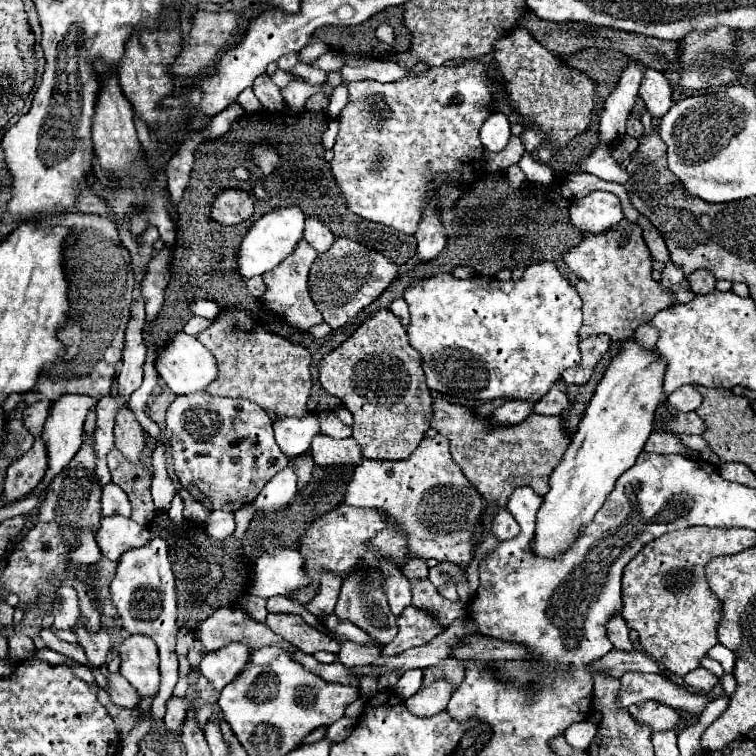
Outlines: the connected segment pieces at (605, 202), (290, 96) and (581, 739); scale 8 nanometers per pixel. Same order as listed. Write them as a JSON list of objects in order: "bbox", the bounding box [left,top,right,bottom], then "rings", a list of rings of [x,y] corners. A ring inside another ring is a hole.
[{"bbox":[570,191,624,235],"rings":[[[592,191],[570,205],[570,223],[582,235],[596,235],[612,229],[624,219],[620,199],[608,191]]]},{"bbox":[280,81,320,113],"rings":[[[292,81],[290,85],[282,87],[280,89],[284,101],[292,107],[292,113],[300,113],[304,109],[304,101],[314,95],[314,93],[320,93],[320,87],[312,87],[304,81]]]},{"bbox":[570,721,596,749],"rings":[[[590,721],[574,723],[570,727],[570,745],[574,749],[588,749],[594,735],[596,735],[596,725],[594,723],[590,723]]]}]

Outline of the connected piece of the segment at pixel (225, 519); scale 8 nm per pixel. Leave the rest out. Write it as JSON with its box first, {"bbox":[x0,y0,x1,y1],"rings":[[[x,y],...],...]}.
{"bbox":[204,511,236,541],"rings":[[[212,511],[210,521],[206,519],[206,523],[204,523],[204,531],[210,537],[214,537],[216,541],[222,541],[222,539],[230,537],[234,533],[234,527],[236,527],[234,515],[228,513],[228,511]]]}

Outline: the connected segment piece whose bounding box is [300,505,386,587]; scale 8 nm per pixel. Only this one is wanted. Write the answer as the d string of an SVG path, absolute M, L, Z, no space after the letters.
M340 505L338 509L316 519L312 523L312 527L304 533L302 549L300 549L300 553L306 559L304 569L310 575L310 579L314 581L312 585L314 587L320 585L322 571L332 569L340 577L350 575L350 569L354 569L356 563L360 563L360 555L366 551L364 541L374 537L378 533L378 529L382 531L384 527L386 527L386 523L384 523L382 515L378 513L378 509L362 509L362 507L350 507L350 505Z

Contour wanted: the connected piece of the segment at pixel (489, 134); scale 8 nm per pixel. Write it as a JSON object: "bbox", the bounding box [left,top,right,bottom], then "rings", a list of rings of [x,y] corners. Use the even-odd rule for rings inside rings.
{"bbox":[480,113,510,153],"rings":[[[492,113],[480,129],[480,141],[484,149],[498,153],[508,145],[508,139],[510,139],[508,117],[504,113]]]}

